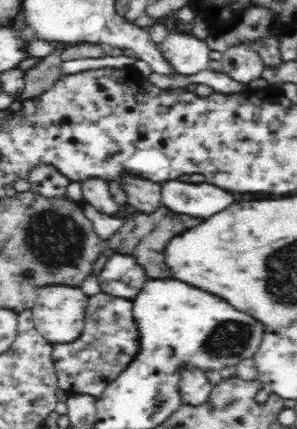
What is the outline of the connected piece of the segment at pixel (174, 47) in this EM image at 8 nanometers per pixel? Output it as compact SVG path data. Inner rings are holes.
M171 32L158 49L177 75L191 76L208 69L211 50L193 34Z

